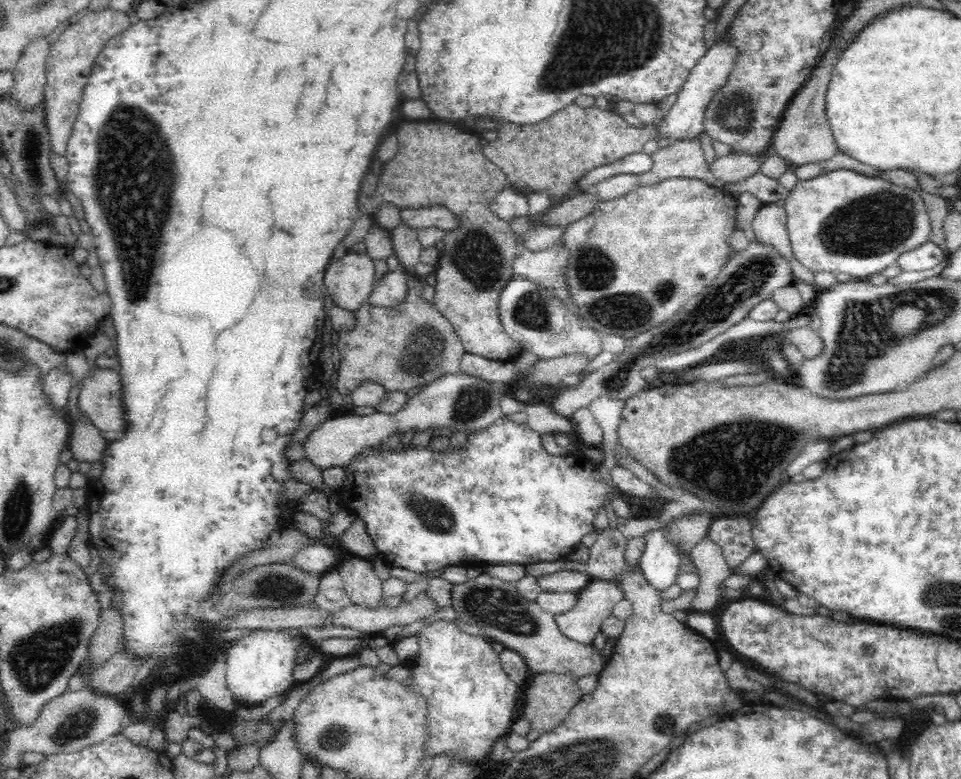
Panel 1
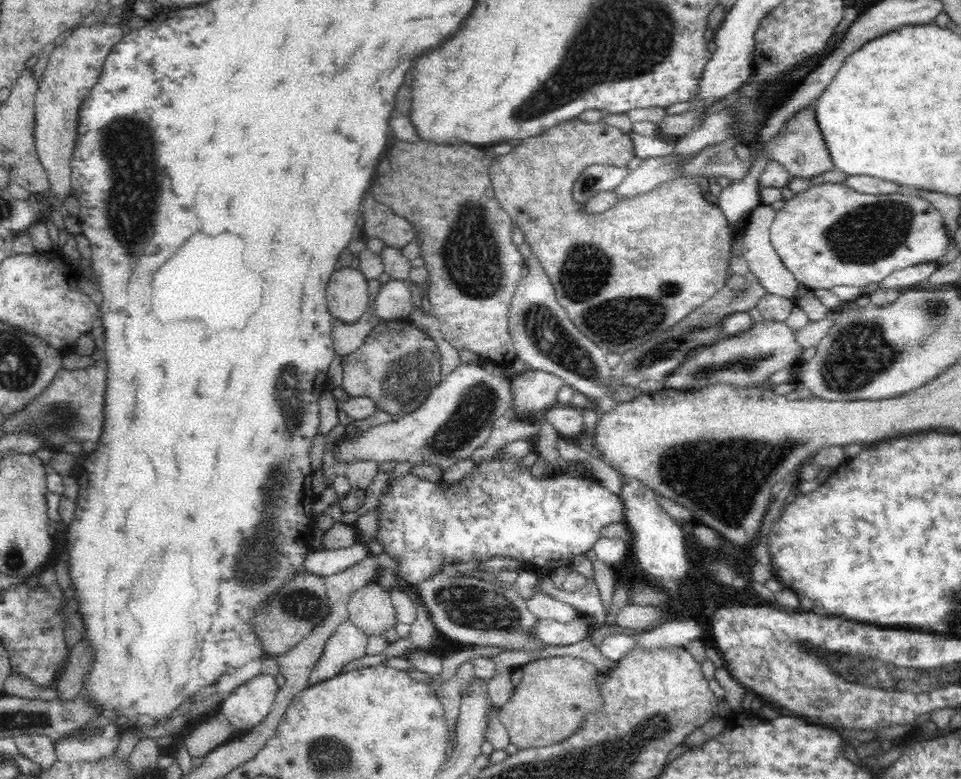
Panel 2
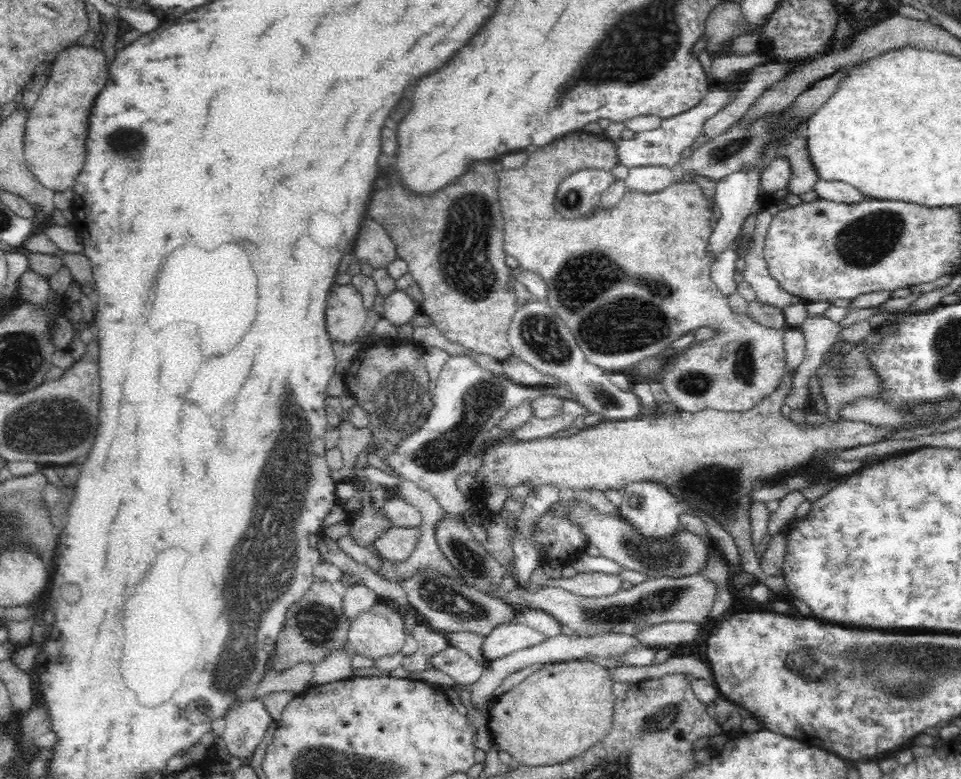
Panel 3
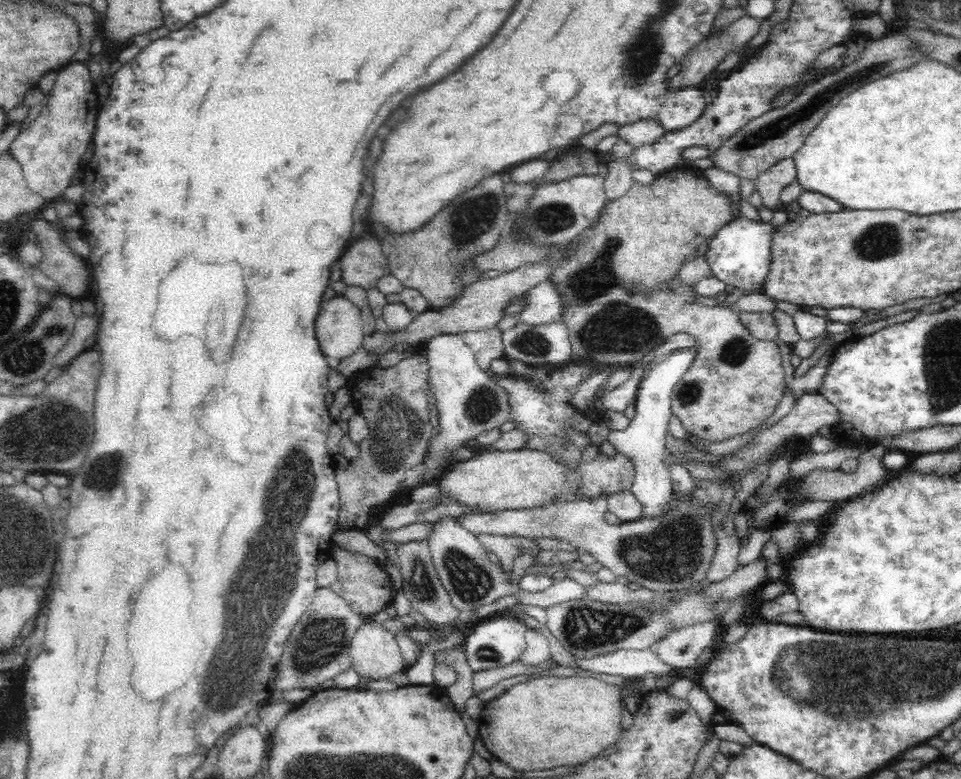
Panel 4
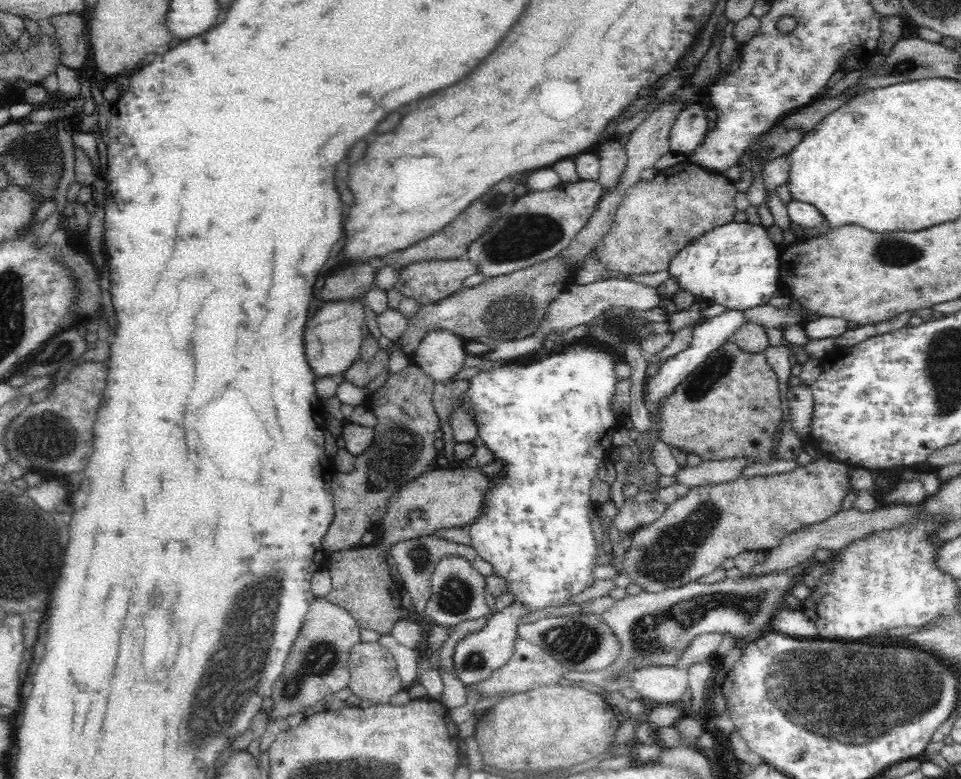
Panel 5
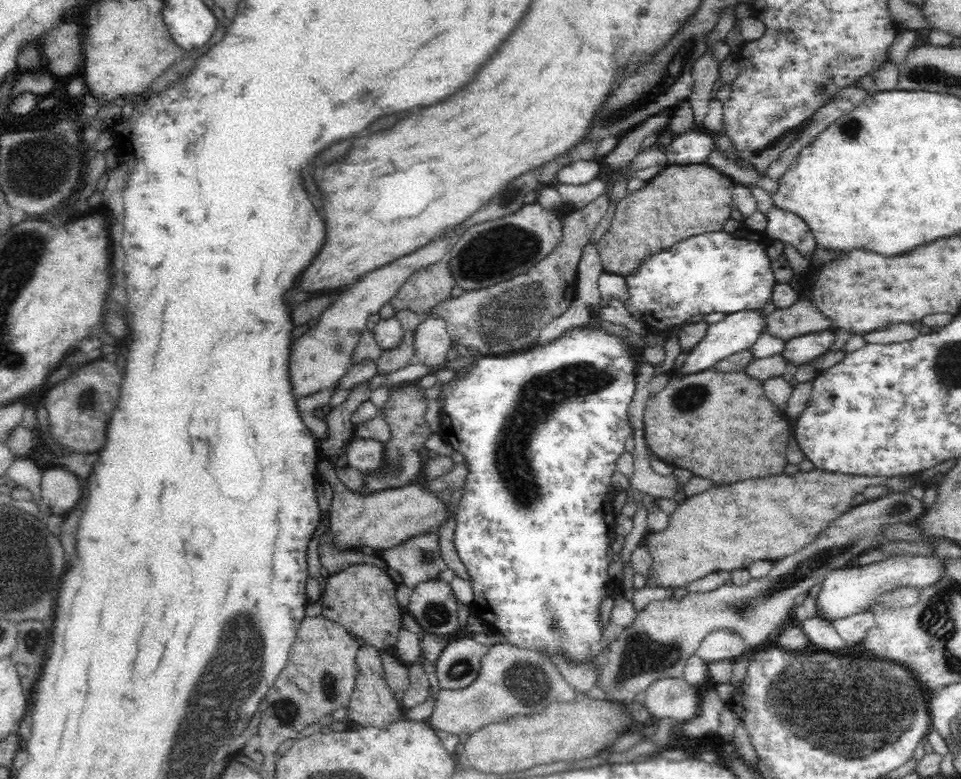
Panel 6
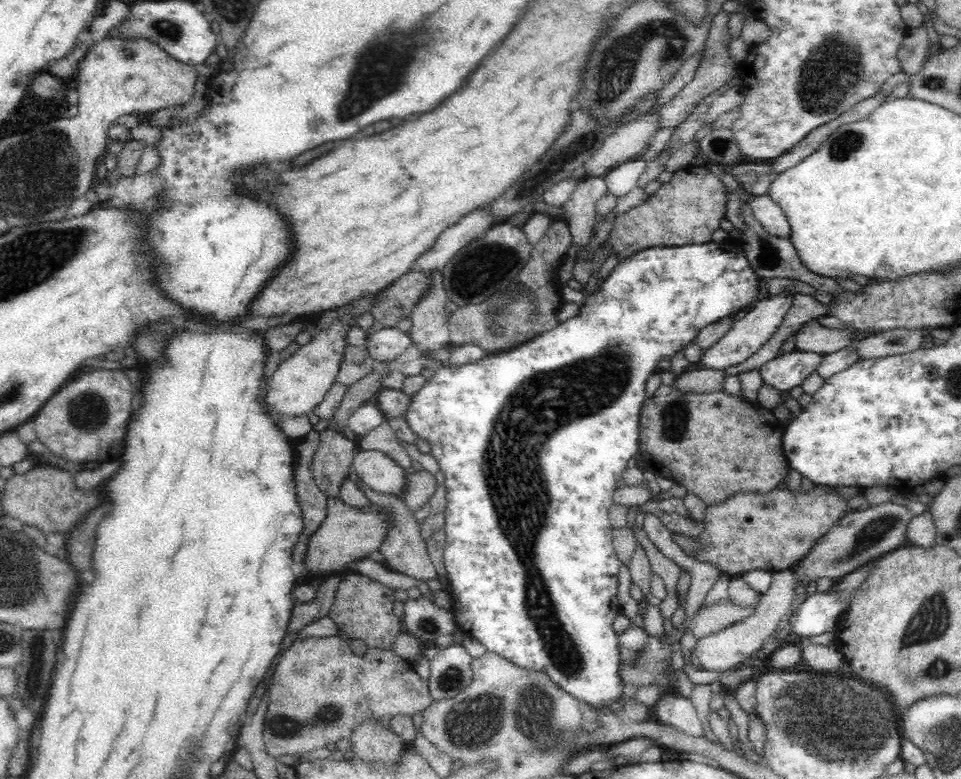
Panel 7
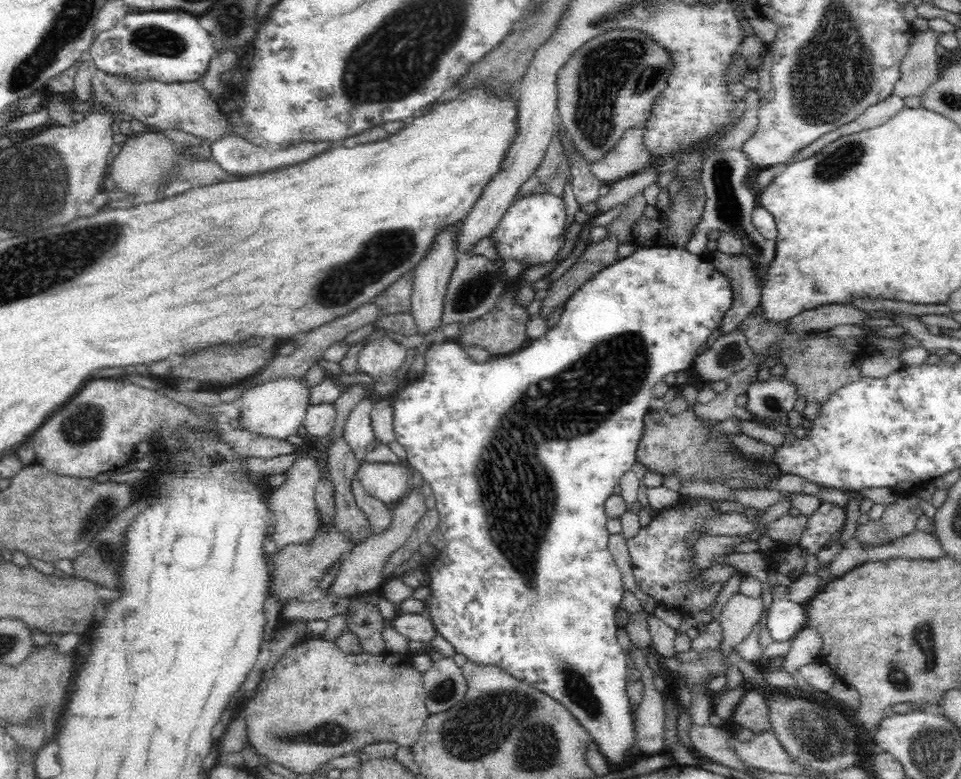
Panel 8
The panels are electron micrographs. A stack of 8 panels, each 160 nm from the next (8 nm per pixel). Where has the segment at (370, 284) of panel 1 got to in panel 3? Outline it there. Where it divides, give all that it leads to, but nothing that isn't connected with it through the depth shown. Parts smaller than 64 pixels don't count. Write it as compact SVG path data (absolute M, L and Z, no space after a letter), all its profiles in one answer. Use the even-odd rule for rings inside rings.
M333 283L327 296L325 318L332 342L350 344L360 336L366 323L367 309L356 285Z

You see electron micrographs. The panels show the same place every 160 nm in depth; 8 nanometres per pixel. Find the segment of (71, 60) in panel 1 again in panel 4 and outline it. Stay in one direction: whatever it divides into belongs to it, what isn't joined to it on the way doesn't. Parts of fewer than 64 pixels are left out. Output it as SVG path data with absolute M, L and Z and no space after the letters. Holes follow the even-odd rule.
M78 62L62 67L49 95L40 116L8 147L11 148L11 156L20 163L28 188L52 203L63 197L72 176L81 168L78 162L80 156L84 156L89 141L93 140L94 124L100 109L88 68Z

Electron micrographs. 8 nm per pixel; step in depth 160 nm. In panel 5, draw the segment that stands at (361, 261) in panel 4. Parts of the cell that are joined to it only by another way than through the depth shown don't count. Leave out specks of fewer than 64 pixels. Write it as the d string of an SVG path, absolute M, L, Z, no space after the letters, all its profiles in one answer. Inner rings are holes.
M369 263L348 268L336 268L335 273L325 279L320 292L312 298L326 303L344 300L344 298L354 300L362 296L366 290L370 290L369 285L372 283L375 270L370 267Z

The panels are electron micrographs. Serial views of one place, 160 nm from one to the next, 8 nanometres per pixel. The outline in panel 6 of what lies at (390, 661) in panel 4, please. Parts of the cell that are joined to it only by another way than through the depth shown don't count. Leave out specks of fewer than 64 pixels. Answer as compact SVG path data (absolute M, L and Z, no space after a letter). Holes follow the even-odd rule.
M365 644L357 650L357 677L355 687L350 699L348 711L348 723L356 727L375 726L384 729L400 718L400 701L396 700L394 693L388 690L381 675L381 661L379 651L372 645Z

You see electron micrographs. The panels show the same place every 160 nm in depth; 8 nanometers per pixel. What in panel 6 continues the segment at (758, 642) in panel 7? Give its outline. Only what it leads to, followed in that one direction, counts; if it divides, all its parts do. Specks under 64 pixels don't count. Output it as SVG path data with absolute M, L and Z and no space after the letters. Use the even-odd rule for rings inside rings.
M722 628L704 636L696 654L707 663L726 659L734 660L741 656L747 647L740 635Z

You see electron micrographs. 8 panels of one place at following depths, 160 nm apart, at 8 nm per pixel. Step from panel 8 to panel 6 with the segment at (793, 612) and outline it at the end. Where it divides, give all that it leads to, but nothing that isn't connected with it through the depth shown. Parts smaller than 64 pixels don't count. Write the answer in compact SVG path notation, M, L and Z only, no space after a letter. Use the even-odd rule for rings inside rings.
M902 556L882 559L867 565L848 566L846 569L830 570L821 583L822 590L815 599L815 616L833 623L839 618L868 611L873 602L882 594L897 586L921 587L934 584L942 576L942 559L931 556Z

